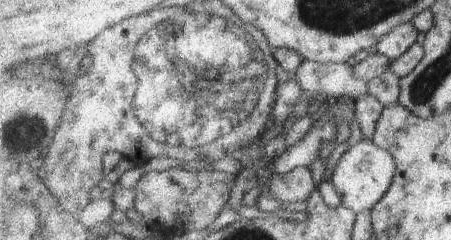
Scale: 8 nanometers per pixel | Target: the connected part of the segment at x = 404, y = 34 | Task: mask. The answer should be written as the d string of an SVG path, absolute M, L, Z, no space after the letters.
M413 22L403 24L380 41L377 46L378 52L387 56L393 64L417 43L419 33L420 31Z

